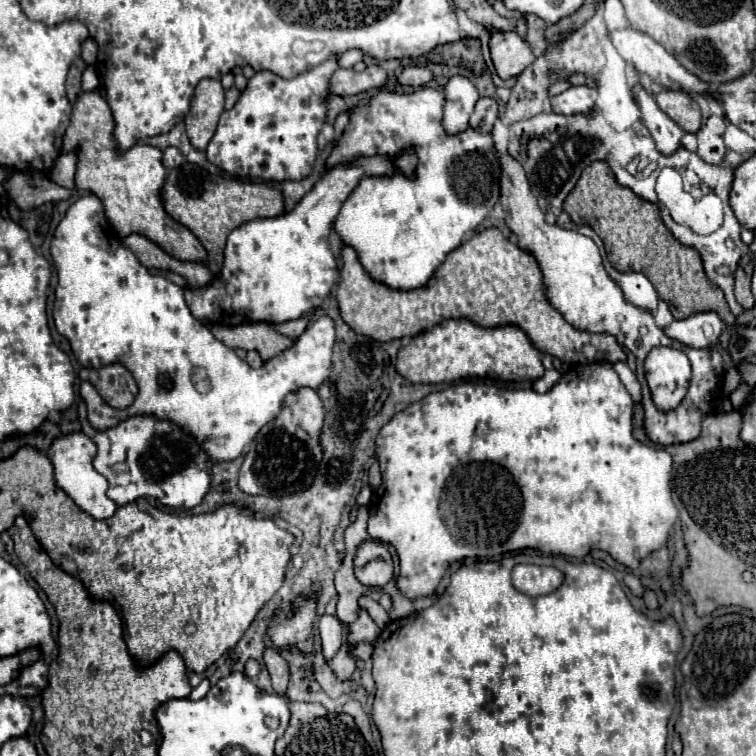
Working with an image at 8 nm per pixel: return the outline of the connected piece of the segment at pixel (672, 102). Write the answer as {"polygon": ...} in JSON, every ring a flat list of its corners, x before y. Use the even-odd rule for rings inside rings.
{"polygon":[[662,90,660,94,656,94,656,102,660,110,664,110,684,132,700,130,700,108,692,100,692,96,684,96,684,92,676,90]]}

